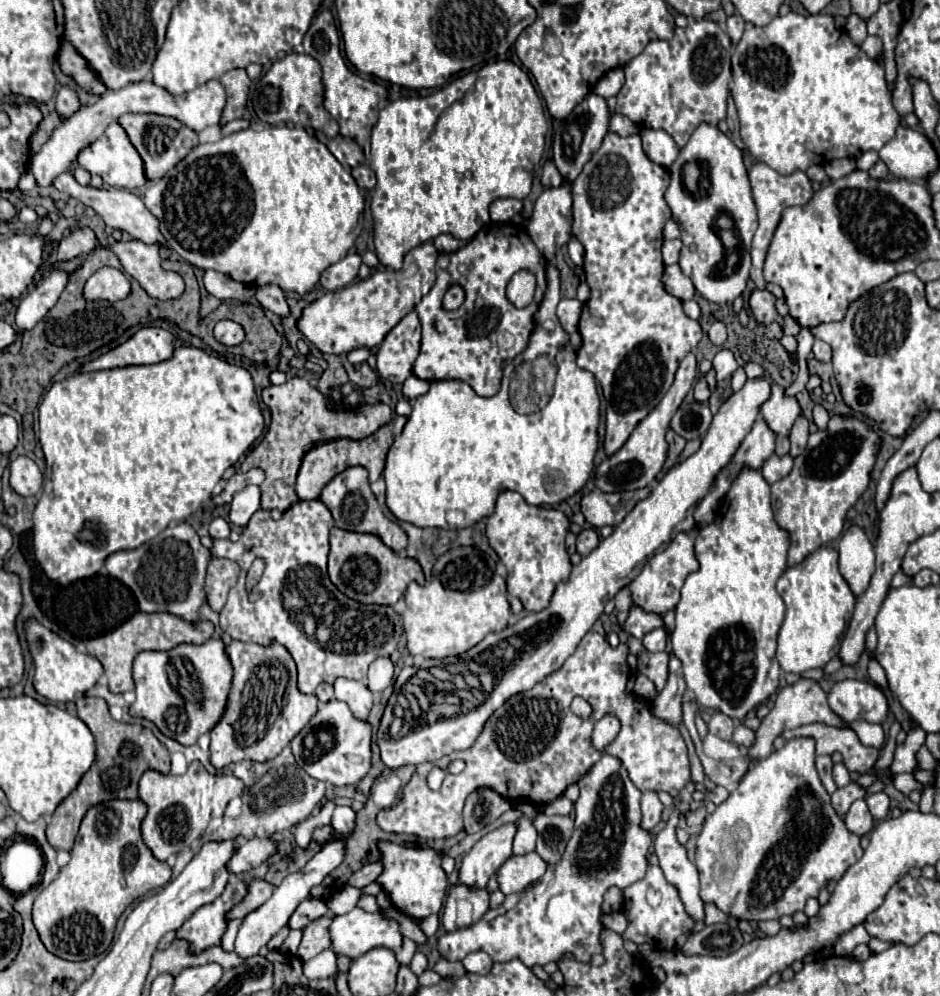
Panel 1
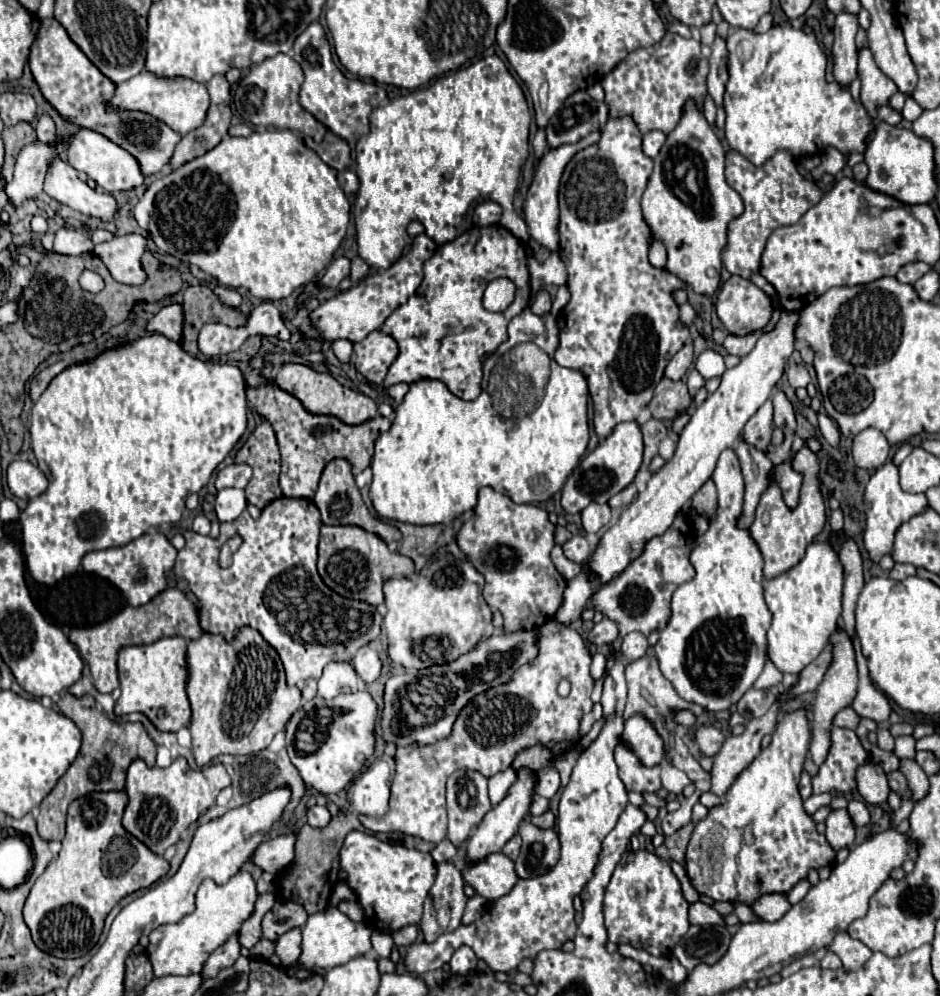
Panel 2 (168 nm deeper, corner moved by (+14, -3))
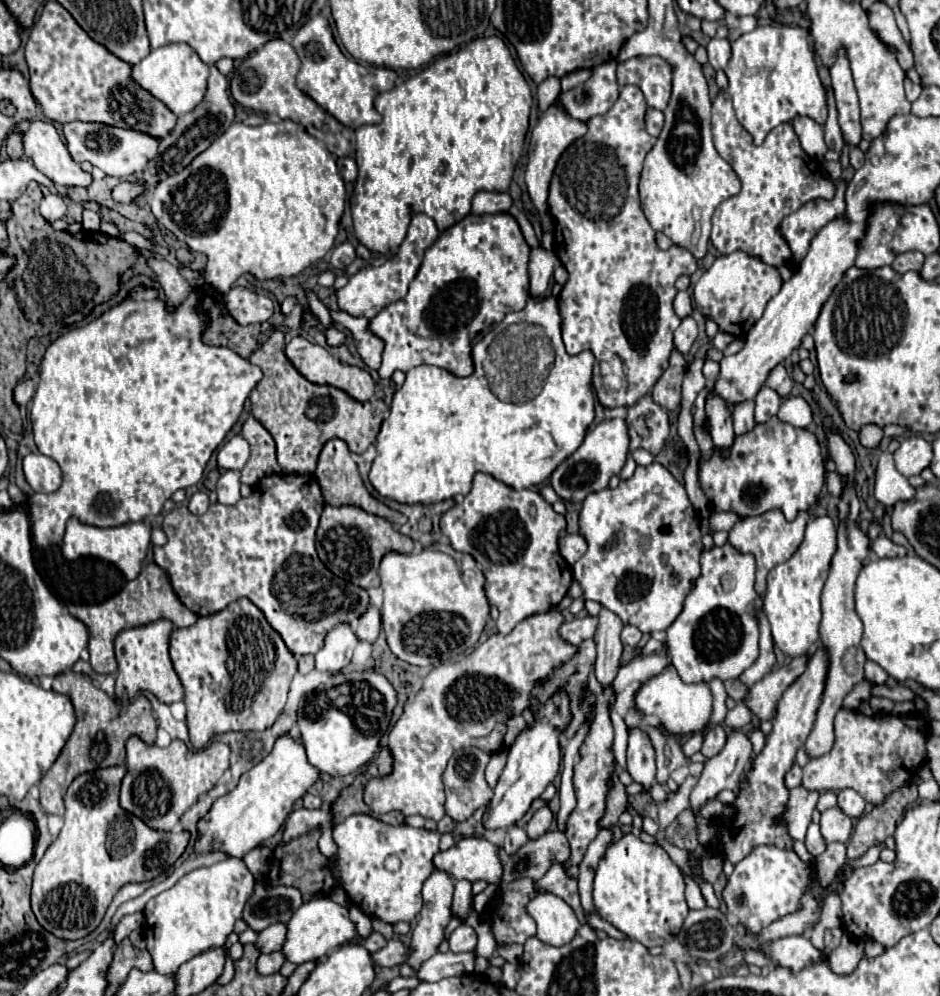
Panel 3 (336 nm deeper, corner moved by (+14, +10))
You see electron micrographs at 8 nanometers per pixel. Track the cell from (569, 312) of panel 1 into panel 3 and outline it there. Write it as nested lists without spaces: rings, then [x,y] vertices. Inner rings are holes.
[[[542,247],[532,249],[530,265],[528,265],[528,271],[530,271],[530,295],[532,297],[540,297],[548,289],[552,271],[556,269],[558,263],[560,261],[552,251],[546,251]]]

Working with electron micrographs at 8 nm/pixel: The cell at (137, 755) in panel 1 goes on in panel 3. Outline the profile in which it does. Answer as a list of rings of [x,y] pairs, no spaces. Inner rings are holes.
[[[64,671],[62,675],[54,677],[52,689],[56,693],[70,697],[70,701],[74,703],[74,709],[76,709],[76,717],[78,717],[78,723],[76,723],[66,747],[62,749],[60,757],[56,759],[56,763],[50,767],[50,771],[42,777],[42,781],[38,785],[42,809],[48,815],[64,815],[64,801],[62,801],[64,793],[78,775],[88,773],[88,771],[96,771],[96,769],[124,765],[126,741],[132,735],[136,735],[146,745],[154,745],[158,725],[152,717],[152,707],[150,707],[146,697],[138,697],[130,705],[130,709],[126,711],[118,703],[114,703],[114,699],[110,699],[100,687],[96,687],[88,675]]]

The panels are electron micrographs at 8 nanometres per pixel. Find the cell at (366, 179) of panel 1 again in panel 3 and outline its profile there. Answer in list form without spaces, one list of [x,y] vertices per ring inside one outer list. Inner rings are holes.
[[[338,158],[337,166],[345,182],[354,182],[358,176],[358,167],[353,158]]]

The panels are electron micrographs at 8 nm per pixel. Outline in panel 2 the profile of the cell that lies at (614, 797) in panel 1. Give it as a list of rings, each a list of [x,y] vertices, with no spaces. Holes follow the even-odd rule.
[[[608,646],[604,648],[606,656],[606,678],[602,690],[602,710],[604,710],[604,728],[598,738],[590,744],[590,748],[578,758],[570,782],[562,792],[558,806],[558,836],[562,844],[562,854],[558,864],[544,876],[518,880],[516,886],[498,898],[492,904],[492,910],[486,912],[478,922],[470,926],[460,926],[454,932],[442,934],[436,942],[416,942],[408,946],[404,956],[404,968],[414,974],[424,974],[430,970],[442,968],[442,964],[450,962],[452,952],[468,944],[480,960],[484,960],[494,972],[510,972],[524,958],[534,958],[540,950],[546,948],[562,948],[566,940],[572,940],[576,934],[574,922],[574,906],[572,898],[582,892],[586,882],[594,874],[594,866],[598,862],[598,850],[602,838],[614,828],[618,816],[628,804],[628,792],[618,776],[618,766],[614,762],[614,748],[620,744],[620,736],[624,730],[624,704],[626,704],[626,680],[624,680],[624,662],[620,652],[612,652]]]

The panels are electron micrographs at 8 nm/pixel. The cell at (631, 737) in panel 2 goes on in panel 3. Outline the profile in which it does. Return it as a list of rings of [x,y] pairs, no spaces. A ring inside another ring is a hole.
[[[632,727],[628,739],[628,773],[636,783],[642,783],[646,791],[652,787],[656,777],[656,761],[654,747],[650,745],[650,737],[646,731]]]

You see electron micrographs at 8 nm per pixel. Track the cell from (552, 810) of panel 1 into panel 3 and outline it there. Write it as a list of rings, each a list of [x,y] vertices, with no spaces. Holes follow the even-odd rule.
[[[542,807],[542,809],[538,809],[538,811],[532,815],[532,819],[528,821],[528,825],[526,825],[526,833],[528,833],[528,837],[530,837],[530,839],[540,837],[542,833],[548,831],[550,823],[552,823],[552,811],[550,811],[550,807]]]

